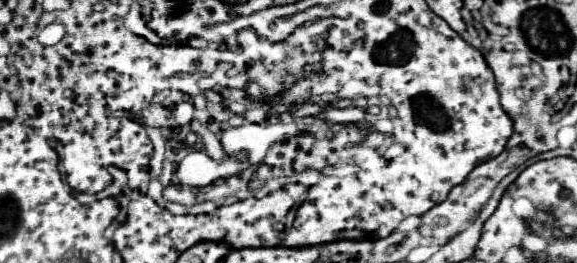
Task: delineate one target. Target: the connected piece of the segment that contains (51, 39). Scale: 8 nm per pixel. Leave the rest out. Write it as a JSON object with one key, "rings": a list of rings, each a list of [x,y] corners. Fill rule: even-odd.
{"rings":[[[54,23],[46,26],[44,32],[41,32],[37,40],[43,46],[52,46],[61,41],[65,35],[65,26],[61,23]]]}

